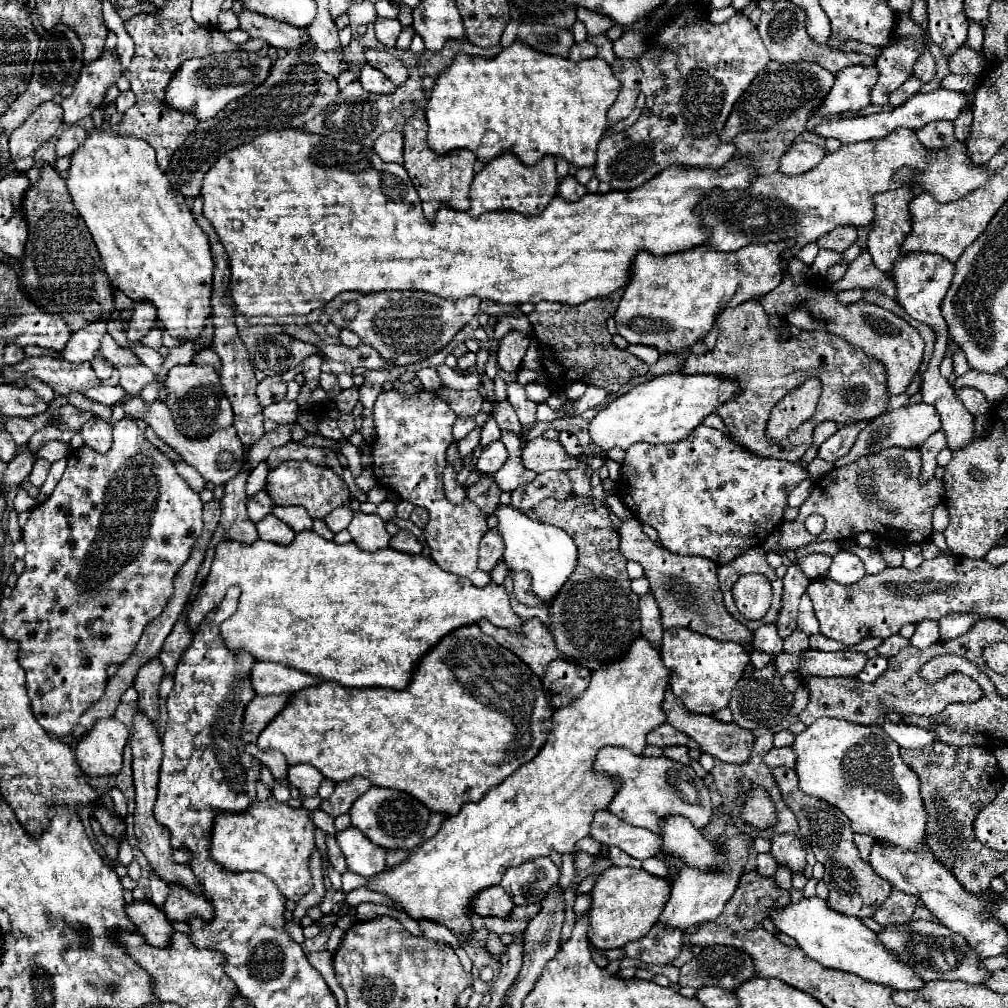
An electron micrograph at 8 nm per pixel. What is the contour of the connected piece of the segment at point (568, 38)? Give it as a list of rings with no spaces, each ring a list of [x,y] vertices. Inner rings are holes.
[[[511,21],[503,31],[501,47],[509,47],[515,41],[525,43],[539,53],[559,57],[569,57],[569,49],[575,43],[573,33],[569,29],[561,29],[555,25],[525,25],[519,21]]]

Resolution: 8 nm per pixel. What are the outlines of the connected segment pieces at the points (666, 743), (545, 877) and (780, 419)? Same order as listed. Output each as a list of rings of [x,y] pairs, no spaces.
[[[665,723],[659,725],[657,729],[653,729],[653,733],[649,733],[647,737],[649,745],[657,745],[657,747],[677,747],[677,745],[689,745],[689,735],[677,731],[673,725]]]
[[[539,857],[537,861],[507,869],[499,885],[509,893],[515,905],[531,905],[545,899],[559,875],[559,869],[549,857]]]
[[[809,379],[805,385],[799,385],[793,389],[793,393],[787,393],[783,401],[773,407],[773,417],[769,419],[769,437],[773,441],[779,441],[779,437],[785,437],[785,433],[791,433],[807,421],[815,413],[815,405],[819,399],[821,383],[819,379]]]

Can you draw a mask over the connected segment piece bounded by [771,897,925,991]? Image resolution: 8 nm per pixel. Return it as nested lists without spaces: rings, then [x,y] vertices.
[[[819,897],[803,899],[797,905],[791,903],[785,909],[773,909],[771,919],[775,921],[781,933],[797,941],[797,945],[805,951],[809,959],[817,961],[823,967],[847,971],[871,983],[881,983],[899,991],[915,991],[925,985],[925,981],[909,965],[901,963],[889,949],[883,947],[877,935],[871,929],[867,929],[861,923],[861,919],[833,913],[827,907],[827,903]]]

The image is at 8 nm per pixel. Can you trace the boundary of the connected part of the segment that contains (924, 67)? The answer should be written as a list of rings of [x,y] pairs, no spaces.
[[[929,45],[925,47],[925,53],[921,55],[921,61],[917,61],[917,65],[915,65],[915,75],[917,75],[917,79],[921,79],[921,83],[929,83],[935,77],[935,61],[931,59]]]

